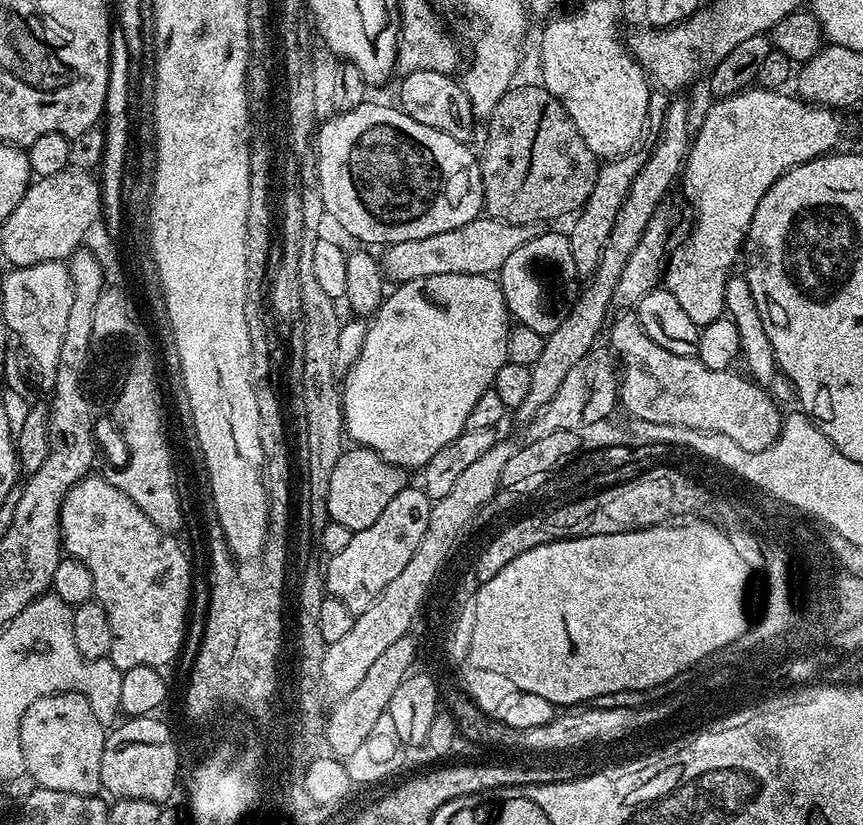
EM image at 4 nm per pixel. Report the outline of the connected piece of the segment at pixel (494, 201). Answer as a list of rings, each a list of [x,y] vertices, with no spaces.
[[[539,83],[509,88],[508,93],[494,106],[486,118],[488,133],[484,136],[484,149],[479,149],[480,177],[484,191],[484,212],[495,220],[511,224],[540,226],[543,220],[571,217],[584,207],[590,190],[594,190],[598,158],[586,146],[582,134],[574,126],[570,114]]]

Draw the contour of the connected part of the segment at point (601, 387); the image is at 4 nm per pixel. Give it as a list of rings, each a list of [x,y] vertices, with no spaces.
[[[597,346],[571,367],[569,374],[555,391],[554,398],[546,402],[541,411],[523,425],[523,443],[538,442],[558,430],[587,430],[602,422],[602,418],[613,415],[618,408],[618,360],[607,347]]]

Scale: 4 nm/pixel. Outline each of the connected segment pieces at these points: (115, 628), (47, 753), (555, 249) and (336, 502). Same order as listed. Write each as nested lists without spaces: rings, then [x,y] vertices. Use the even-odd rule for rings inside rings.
[[[89,474],[84,480],[78,481],[62,502],[60,507],[60,538],[63,551],[71,559],[81,560],[86,566],[86,570],[90,570],[90,578],[94,578],[94,599],[106,610],[106,618],[110,618],[110,630],[112,631],[110,659],[113,666],[120,669],[121,672],[130,670],[134,666],[167,669],[167,664],[179,654],[180,647],[184,644],[184,627],[188,624],[188,603],[192,600],[192,568],[188,565],[188,556],[184,553],[183,546],[176,541],[175,535],[154,526],[154,522],[150,522],[150,518],[146,518],[146,514],[142,514],[142,510],[138,510],[138,506],[134,506],[134,502],[130,502],[130,498],[126,494],[122,494],[122,490],[118,490],[112,485],[111,479],[104,477],[103,480],[102,477],[96,475]]]
[[[55,692],[54,694],[50,694],[49,696],[43,696],[42,698],[38,698],[32,705],[30,706],[30,710],[26,710],[26,714],[22,714],[22,722],[20,723],[20,745],[22,746],[22,758],[24,759],[24,770],[27,776],[27,779],[32,779],[31,782],[37,788],[45,788],[46,790],[62,790],[66,794],[82,794],[83,796],[94,796],[97,795],[101,791],[100,787],[100,779],[102,778],[102,750],[104,749],[104,738],[106,735],[105,725],[102,725],[98,722],[98,718],[94,714],[94,710],[90,706],[90,702],[88,699],[82,694],[78,694],[77,692]]]
[[[537,231],[506,258],[498,273],[498,283],[511,319],[517,325],[529,327],[542,337],[558,330],[578,292],[574,254],[570,254],[567,235],[563,231]]]
[[[359,446],[343,451],[330,477],[328,519],[342,522],[350,531],[366,530],[366,526],[378,522],[378,514],[386,510],[390,498],[406,486],[405,469],[384,460],[374,450]]]

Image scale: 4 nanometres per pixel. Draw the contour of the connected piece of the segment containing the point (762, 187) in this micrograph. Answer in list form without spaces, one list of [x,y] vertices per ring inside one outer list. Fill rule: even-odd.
[[[753,86],[733,96],[717,99],[716,105],[705,114],[700,133],[691,137],[688,158],[682,169],[682,184],[684,180],[684,196],[696,215],[696,221],[692,224],[692,236],[696,240],[688,240],[671,249],[662,284],[670,290],[670,294],[674,294],[674,298],[678,298],[687,316],[701,326],[725,315],[726,282],[733,271],[732,263],[738,260],[738,244],[732,240],[740,242],[747,237],[754,210],[758,210],[758,202],[762,202],[766,190],[770,190],[770,186],[774,186],[774,182],[778,182],[778,178],[794,166],[816,156],[827,156],[841,147],[844,120],[840,116],[843,115],[819,104],[809,104],[795,95],[787,96],[786,93],[784,90]]]

